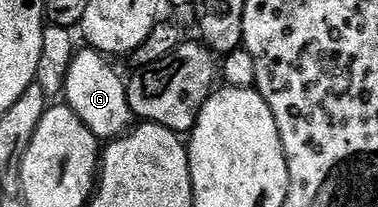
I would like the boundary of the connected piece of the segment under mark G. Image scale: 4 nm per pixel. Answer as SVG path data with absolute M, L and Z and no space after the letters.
M77 49L64 80L63 97L66 105L90 128L98 140L111 140L133 125L134 115L128 103L128 87L125 79L111 66L109 59L99 50Z

